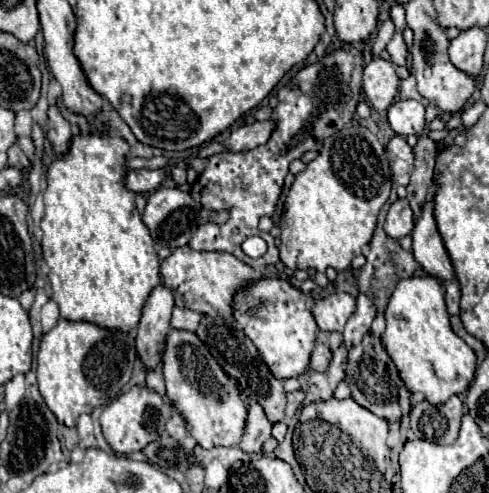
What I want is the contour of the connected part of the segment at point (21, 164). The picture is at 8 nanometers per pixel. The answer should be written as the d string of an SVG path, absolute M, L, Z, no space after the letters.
M16 143L8 149L8 165L16 167L16 169L28 169L30 167L30 159L22 153L22 149Z

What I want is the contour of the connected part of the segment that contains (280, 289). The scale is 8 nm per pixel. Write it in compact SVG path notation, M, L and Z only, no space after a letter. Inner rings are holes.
M262 279L254 285L240 289L234 297L234 325L242 327L252 339L260 357L274 377L290 379L300 377L310 363L316 345L318 325L312 315L314 299L284 279Z

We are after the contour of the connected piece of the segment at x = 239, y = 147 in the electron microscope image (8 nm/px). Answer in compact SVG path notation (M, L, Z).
M272 121L244 125L230 133L230 137L224 141L224 147L228 151L250 151L258 145L264 145L268 135L272 135Z

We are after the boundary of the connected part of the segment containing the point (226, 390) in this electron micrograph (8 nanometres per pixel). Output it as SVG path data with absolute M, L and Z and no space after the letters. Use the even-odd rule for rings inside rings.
M170 329L166 347L162 351L162 375L166 379L166 395L176 403L176 409L184 415L190 435L200 447L212 449L216 445L230 447L238 445L244 433L246 405L240 395L240 387L234 379L224 375L222 367L212 359L204 343L184 329Z

